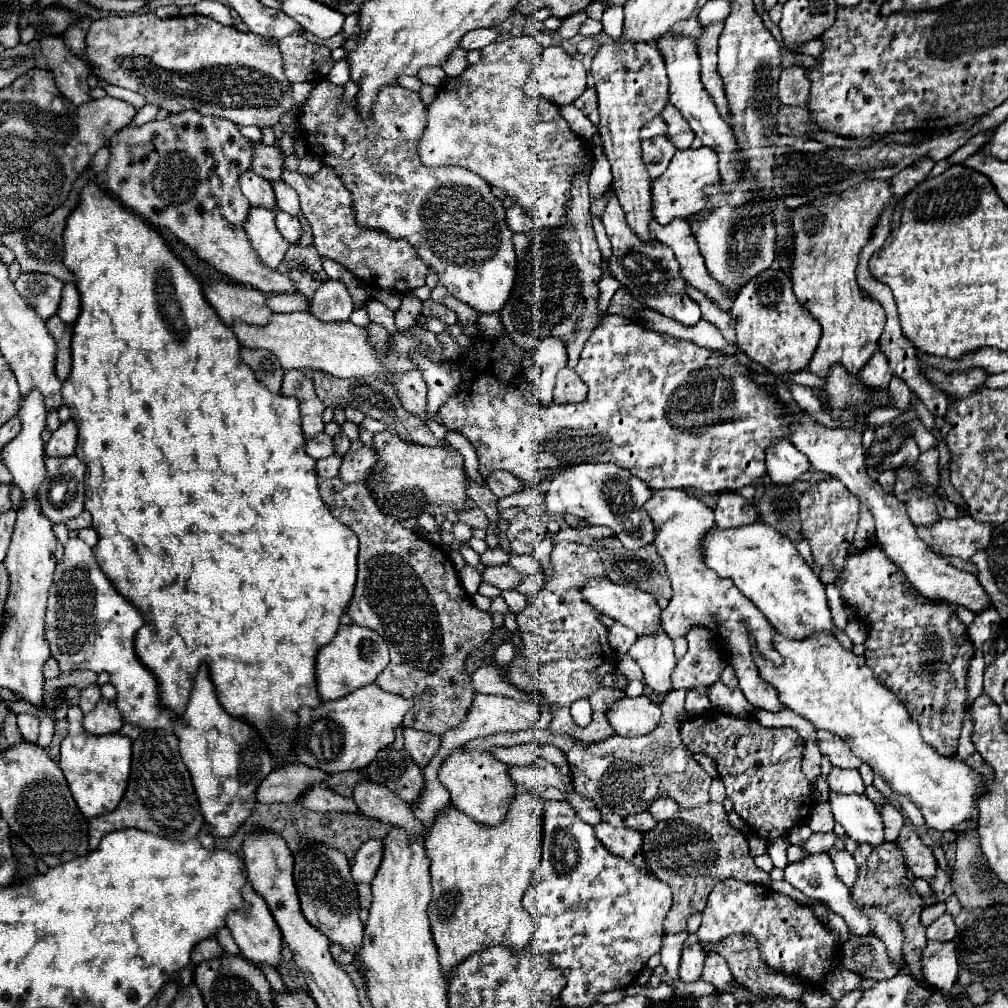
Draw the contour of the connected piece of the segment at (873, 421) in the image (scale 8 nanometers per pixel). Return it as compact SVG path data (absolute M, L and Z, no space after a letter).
M887 407L879 408L866 415L867 424L872 427L877 427L877 425L883 425L883 423L888 423L894 418L902 415L903 411Z

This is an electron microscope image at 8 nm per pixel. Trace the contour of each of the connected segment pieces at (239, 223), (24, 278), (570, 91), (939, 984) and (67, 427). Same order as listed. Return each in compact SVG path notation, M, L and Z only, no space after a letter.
M183 111L169 115L165 121L125 127L107 145L111 149L105 171L107 189L127 209L157 227L169 229L203 261L245 287L261 293L297 293L287 275L263 267L243 231L251 205L237 181L251 163L253 143L239 133L235 123L205 117L197 111Z
M21 273L15 281L15 287L45 321L57 313L63 289L59 279L45 273Z
M547 47L535 69L541 95L555 105L571 105L587 89L587 73L581 61L561 47Z
M927 941L921 953L921 979L925 985L949 993L957 981L957 955L951 941Z
M69 419L67 423L61 423L59 429L51 435L51 439L45 445L45 453L49 457L69 457L75 455L77 447L77 423Z

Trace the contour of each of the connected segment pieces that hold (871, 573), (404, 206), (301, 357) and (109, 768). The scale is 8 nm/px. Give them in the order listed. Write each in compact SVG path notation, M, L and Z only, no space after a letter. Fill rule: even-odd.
M879 543L869 545L859 555L847 555L847 563L837 579L837 587L847 605L851 605L861 621L867 625L867 641L865 641L865 659L873 669L875 677L885 683L909 709L909 713L921 727L923 739L939 751L939 755L953 757L957 753L959 735L963 727L963 717L967 709L967 673L969 663L975 655L975 647L969 639L967 625L963 625L955 613L953 603L929 601L925 597L913 597L911 585L899 567L891 561L891 557L883 555L883 547Z
M329 79L317 81L297 117L309 151L317 155L323 165L331 165L335 175L343 181L343 185L347 185L359 227L385 231L393 239L407 239L423 263L437 273L439 283L447 287L453 297L467 303L477 313L499 313L513 289L517 267L515 247L511 241L513 231L505 221L505 209L501 201L491 193L489 183L469 169L429 169L421 165L415 147L425 129L427 109L415 91L403 89L399 85L385 85L371 107L373 109L369 115L361 117L357 99L347 103L343 101L343 87L333 85Z
M305 311L305 313L273 313L269 323L261 325L261 327L247 325L243 321L235 321L231 327L233 327L233 331L235 331L235 335L237 335L237 339L239 339L239 343L243 347L271 351L279 359L279 363L281 363L281 367L285 371L309 367L309 369L319 369L319 371L325 371L325 373L329 373L333 377L345 377L345 379L365 377L365 375L377 377L379 373L387 373L391 377L395 371L405 373L409 369L417 367L407 357L411 351L419 351L425 357L429 357L433 363L441 363L441 357L439 357L441 355L441 345L435 339L435 333L423 331L419 325L415 325L409 333L397 331L391 337L393 347L383 355L383 361L377 361L373 347L367 345L369 343L367 329L353 325L351 321L325 323L325 321L317 319L315 315L311 315L309 311ZM419 343L429 345L429 351L425 347L421 347Z
M69 723L69 733L61 743L61 769L73 793L79 811L89 819L111 813L127 787L131 771L131 739L115 735L89 735L83 725Z

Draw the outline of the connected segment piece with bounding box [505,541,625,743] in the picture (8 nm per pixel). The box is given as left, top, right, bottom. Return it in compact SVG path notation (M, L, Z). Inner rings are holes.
M569 541L555 543L551 563L555 567L553 577L545 577L543 591L531 595L525 611L517 615L517 625L525 649L505 669L505 677L515 687L523 691L539 691L541 697L551 701L553 721L549 725L549 731L567 733L583 743L599 743L613 735L613 729L605 717L607 707L615 699L621 699L625 695L623 691L611 687L599 687L603 675L613 671L616 653L607 643L607 627L599 621L597 611L581 599L581 587L585 579L605 575L605 569L597 551ZM529 669L535 669L539 673L537 681L531 681ZM577 699L589 699L591 703L593 721L587 727L575 725L569 715L569 707Z

